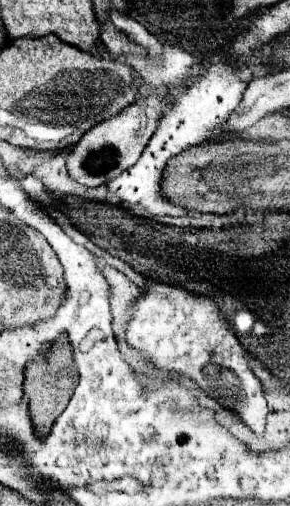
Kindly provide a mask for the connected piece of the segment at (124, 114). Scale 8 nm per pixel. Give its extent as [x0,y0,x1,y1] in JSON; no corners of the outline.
[66,96,170,188]

